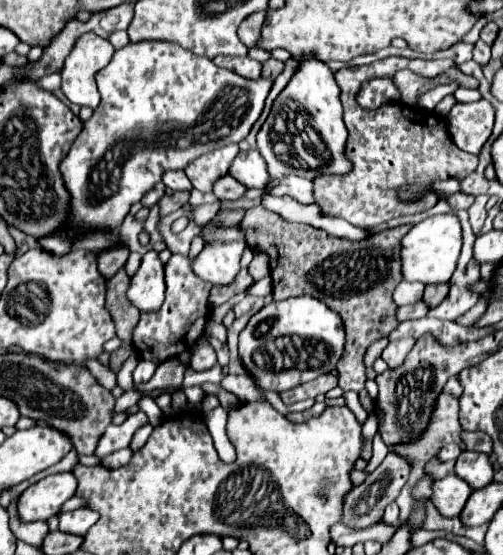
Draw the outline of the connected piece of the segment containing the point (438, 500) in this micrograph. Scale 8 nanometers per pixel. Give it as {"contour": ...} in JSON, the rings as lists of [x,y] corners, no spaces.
{"contour":[[[452,474],[432,484],[430,500],[444,518],[456,518],[460,516],[470,494],[472,494],[472,488],[462,478]]]}

